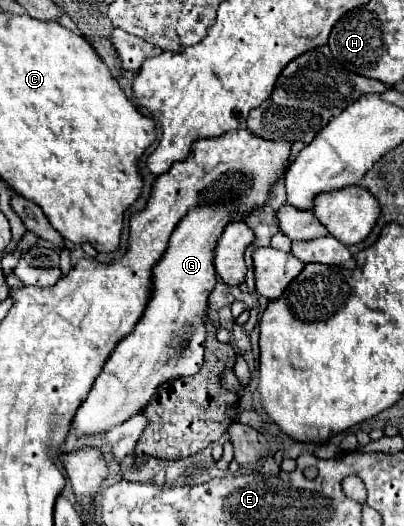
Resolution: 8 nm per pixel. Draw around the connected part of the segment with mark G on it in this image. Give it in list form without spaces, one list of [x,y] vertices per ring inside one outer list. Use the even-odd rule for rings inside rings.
[[[202,206],[192,208],[176,226],[176,230],[170,236],[170,244],[162,260],[156,264],[152,272],[152,296],[150,302],[138,320],[132,334],[128,334],[124,340],[116,344],[112,354],[108,356],[102,374],[96,378],[88,398],[80,404],[76,416],[74,416],[74,432],[78,436],[92,436],[92,434],[104,434],[110,432],[116,424],[128,420],[130,416],[138,414],[154,396],[156,388],[172,378],[180,376],[192,376],[202,368],[204,360],[204,314],[208,308],[208,294],[212,292],[216,284],[216,272],[212,264],[212,250],[216,246],[216,240],[220,238],[224,226],[232,220],[232,212],[224,206]]]

